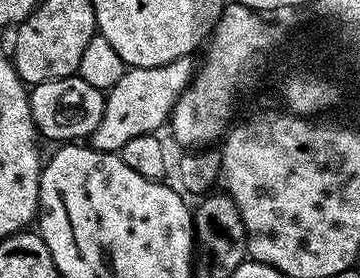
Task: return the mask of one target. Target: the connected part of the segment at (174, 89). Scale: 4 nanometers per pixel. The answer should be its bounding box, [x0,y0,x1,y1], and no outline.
[91,56,195,154]

